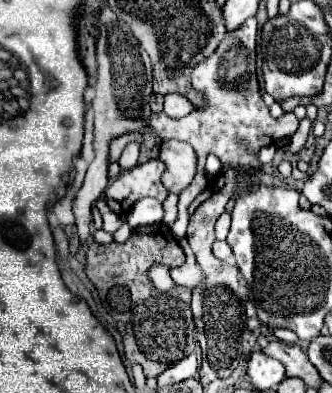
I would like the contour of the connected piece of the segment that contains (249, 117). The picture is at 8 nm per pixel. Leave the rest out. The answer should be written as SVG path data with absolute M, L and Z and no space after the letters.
M251 17L247 19L239 29L229 31L215 53L207 59L203 59L199 65L193 67L191 81L195 91L201 91L205 97L203 107L195 107L189 115L183 119L169 119L167 115L153 115L149 127L155 131L155 135L161 141L177 139L189 143L195 153L197 153L197 175L193 183L179 195L178 217L170 227L173 237L181 240L186 237L189 223L189 205L197 197L195 191L205 189L205 159L209 153L216 155L222 164L235 164L241 167L251 167L251 169L261 169L261 161L257 159L257 153L261 147L273 145L281 139L289 139L297 127L299 119L295 113L285 113L279 119L273 119L269 115L267 105L263 103L263 97L259 93L259 83L257 83L257 67L255 67L255 41L257 41L257 19Z

